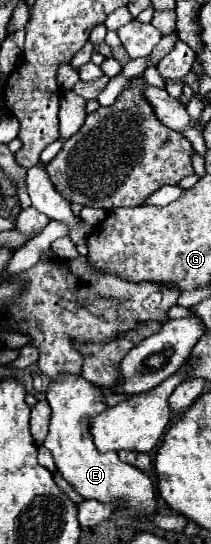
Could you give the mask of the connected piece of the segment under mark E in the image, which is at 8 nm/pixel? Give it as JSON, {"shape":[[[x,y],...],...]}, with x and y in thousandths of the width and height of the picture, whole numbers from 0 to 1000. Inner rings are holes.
{"shape":[[[284,686],[227,711],[218,733],[246,748],[237,763],[237,789],[227,803],[209,811],[209,822],[237,825],[265,862],[284,873],[408,917],[464,917],[464,921],[540,921],[588,917],[597,936],[645,936],[673,947],[701,947],[730,939],[730,903],[720,884],[692,869],[664,862],[635,862],[626,855],[597,855],[569,847],[550,829],[464,829],[445,818],[445,803],[427,796],[427,770],[445,770],[474,756],[493,756],[512,744],[493,741],[493,722],[445,704],[408,700],[379,689],[341,686]]]}

